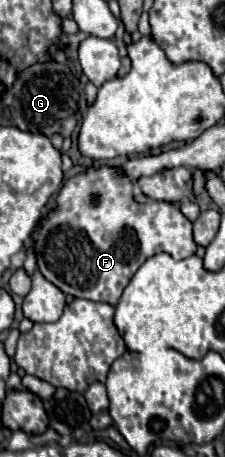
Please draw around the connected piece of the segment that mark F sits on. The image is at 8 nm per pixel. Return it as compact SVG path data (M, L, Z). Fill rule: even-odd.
M92 167L82 175L74 175L64 183L56 205L58 209L44 217L34 233L34 251L42 275L76 299L116 305L124 287L148 257L168 253L180 261L196 251L192 223L182 211L160 201L136 203L132 181L122 175L120 167ZM92 189L98 189L100 195L98 207L90 207Z

